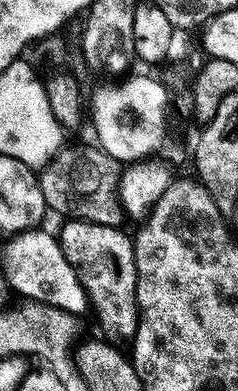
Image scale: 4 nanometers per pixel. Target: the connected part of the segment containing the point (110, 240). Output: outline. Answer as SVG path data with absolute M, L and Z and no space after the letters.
M67 219L60 231L64 258L73 266L74 273L86 291L89 307L98 315L98 324L107 341L133 341L138 329L138 299L136 282L138 271L134 261L134 241L122 233L121 227L100 226L87 220Z

